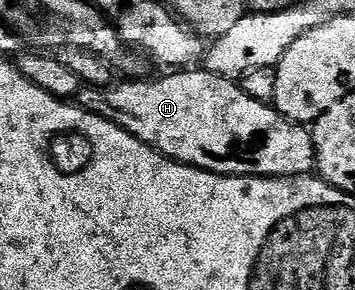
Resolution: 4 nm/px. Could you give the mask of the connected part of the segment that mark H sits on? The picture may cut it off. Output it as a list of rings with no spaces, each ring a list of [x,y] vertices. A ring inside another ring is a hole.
[[[179,69],[167,73],[164,79],[139,79],[136,83],[119,83],[109,87],[80,86],[78,106],[97,117],[116,123],[145,145],[177,163],[187,163],[202,171],[218,175],[261,175],[290,179],[296,175],[311,175],[315,171],[315,146],[310,130],[279,114],[274,106],[253,101],[238,82],[214,75],[206,69]]]

